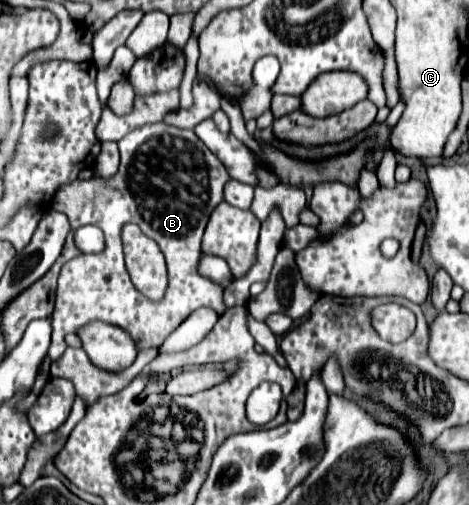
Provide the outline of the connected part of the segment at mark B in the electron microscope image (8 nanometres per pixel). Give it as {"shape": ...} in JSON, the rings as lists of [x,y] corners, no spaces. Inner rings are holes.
{"shape":[[[147,123],[137,127],[119,139],[117,145],[121,165],[113,181],[75,179],[59,187],[53,195],[51,207],[65,213],[71,227],[97,225],[105,233],[107,247],[103,253],[89,253],[71,259],[61,269],[57,305],[53,313],[53,337],[47,351],[51,361],[61,357],[67,349],[65,335],[77,333],[91,321],[123,327],[127,333],[137,337],[139,349],[145,349],[161,345],[165,337],[199,307],[225,311],[221,305],[223,287],[199,273],[199,261],[203,255],[201,237],[207,219],[223,201],[223,189],[227,181],[231,181],[227,169],[193,131],[165,123]],[[117,189],[123,195],[115,195],[117,201],[113,201],[113,191]],[[127,223],[139,225],[147,237],[155,239],[167,259],[171,287],[167,289],[167,297],[157,305],[145,301],[127,275],[121,241],[121,231]]]}

